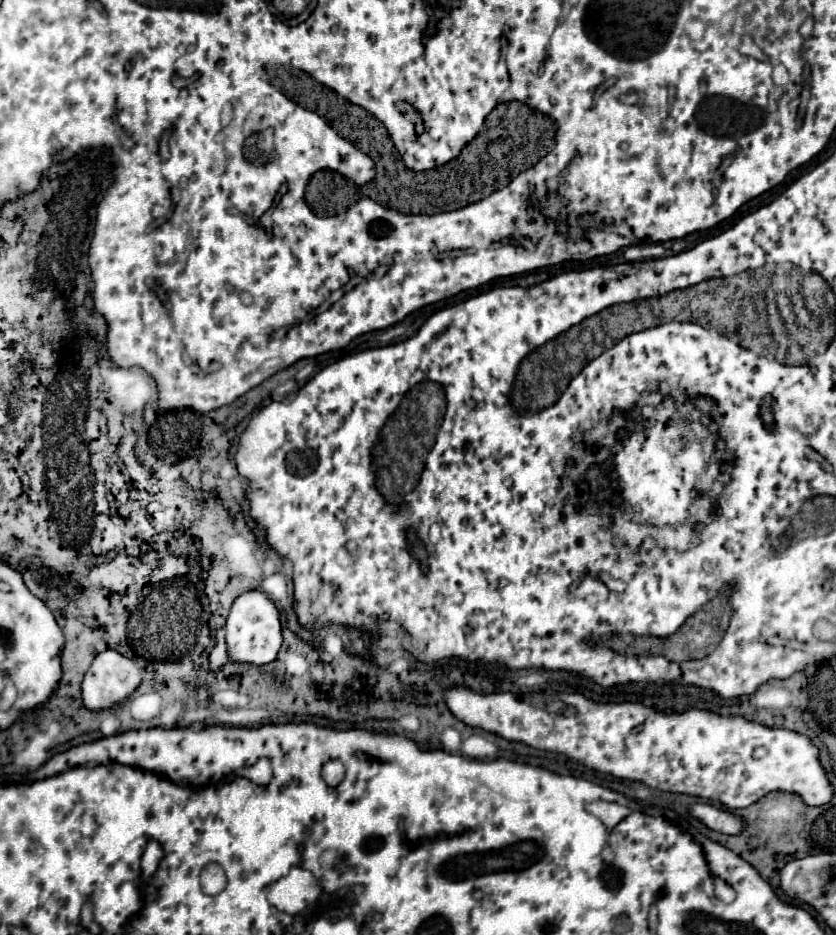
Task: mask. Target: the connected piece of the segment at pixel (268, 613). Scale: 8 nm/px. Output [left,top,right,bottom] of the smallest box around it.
[226,589,282,665]

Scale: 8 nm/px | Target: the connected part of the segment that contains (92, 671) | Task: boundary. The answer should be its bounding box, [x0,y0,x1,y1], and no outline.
[82,651,141,709]

